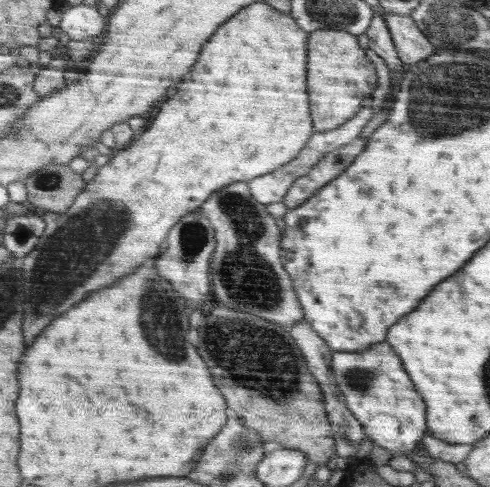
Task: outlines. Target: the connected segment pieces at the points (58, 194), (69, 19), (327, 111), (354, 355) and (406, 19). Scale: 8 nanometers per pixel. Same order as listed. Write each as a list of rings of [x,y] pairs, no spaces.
[[[50,163],[40,168],[40,171],[32,172],[26,177],[26,204],[31,206],[37,214],[43,214],[45,212],[62,213],[84,190],[85,183],[81,174],[74,173],[68,165]]]
[[[77,5],[64,10],[59,27],[70,40],[100,38],[105,32],[106,17],[100,15],[97,6]]]
[[[318,29],[308,36],[308,92],[312,92],[312,120],[316,120],[316,133],[338,128],[362,109],[364,98],[370,98],[378,86],[376,70],[358,46],[356,35],[340,29]]]
[[[376,344],[376,348],[364,352],[335,352],[331,368],[346,408],[362,424],[369,443],[389,450],[393,457],[409,456],[412,450],[420,448],[424,434],[428,434],[426,402],[414,390],[390,344]]]
[[[384,13],[382,17],[403,65],[422,63],[423,59],[436,54],[436,47],[428,41],[410,15]]]

